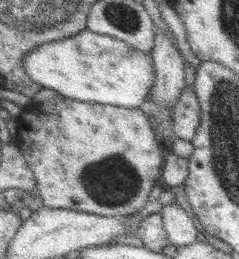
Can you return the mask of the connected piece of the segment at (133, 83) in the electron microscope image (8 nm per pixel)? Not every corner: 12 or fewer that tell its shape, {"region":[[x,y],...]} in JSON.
{"region":[[88,30],[33,47],[31,81],[130,109],[155,80],[150,54]]}

